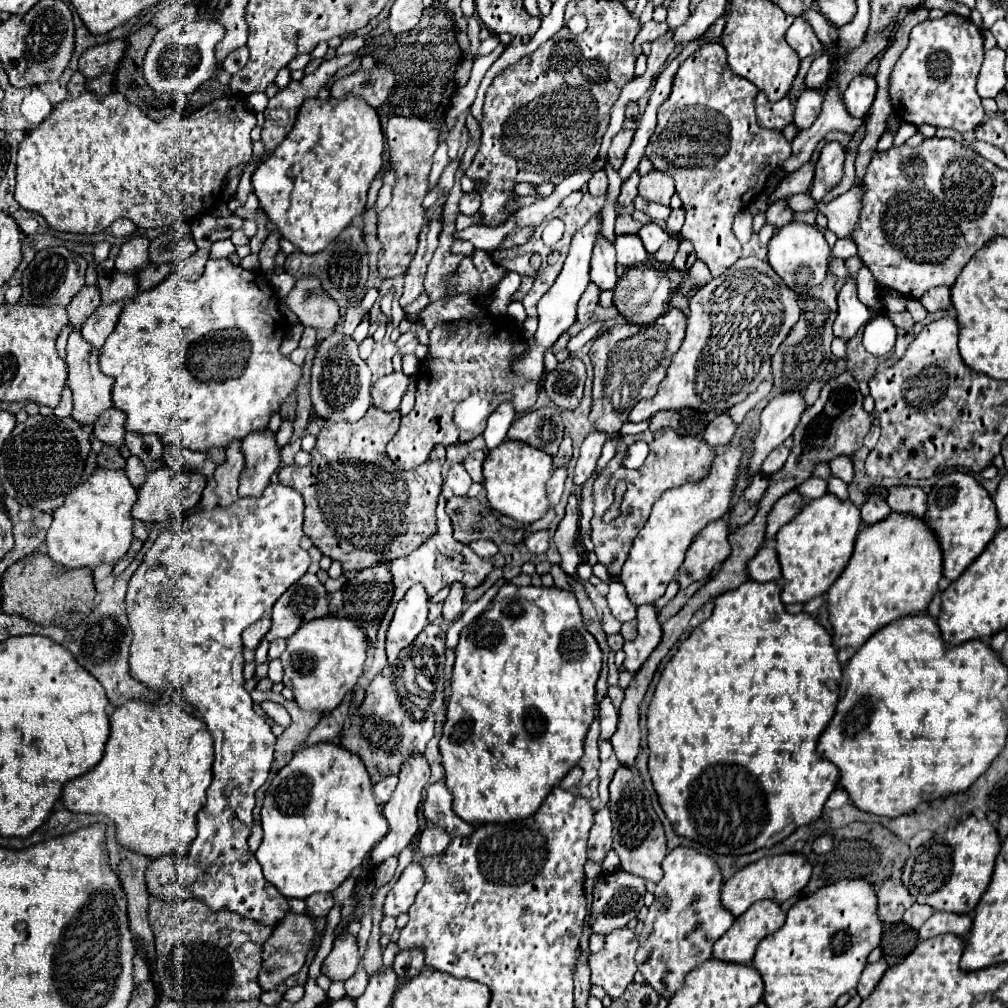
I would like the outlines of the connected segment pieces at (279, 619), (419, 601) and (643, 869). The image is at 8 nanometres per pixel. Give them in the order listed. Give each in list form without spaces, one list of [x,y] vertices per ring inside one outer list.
[[[306,572],[272,608],[272,626],[268,630],[270,642],[292,636],[302,624],[328,616],[328,592],[318,578]]]
[[[414,584],[398,602],[386,634],[388,664],[392,664],[398,652],[412,644],[414,638],[424,630],[424,626],[428,624],[428,604],[430,598],[424,592],[422,584]]]
[[[618,766],[612,782],[610,782],[610,812],[612,812],[612,826],[614,826],[614,850],[620,856],[620,868],[636,874],[644,880],[660,882],[662,878],[662,860],[666,856],[666,838],[664,828],[658,814],[652,808],[650,792],[644,788],[644,780],[638,770]]]

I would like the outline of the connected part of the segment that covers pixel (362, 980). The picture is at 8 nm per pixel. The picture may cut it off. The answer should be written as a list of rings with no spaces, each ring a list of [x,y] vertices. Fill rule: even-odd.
[[[358,968],[356,974],[346,982],[346,994],[356,1000],[366,990],[366,984],[368,984],[368,974],[364,968]]]

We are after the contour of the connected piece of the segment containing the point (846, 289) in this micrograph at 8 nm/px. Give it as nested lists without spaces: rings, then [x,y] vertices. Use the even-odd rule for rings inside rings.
[[[848,276],[838,294],[838,316],[834,320],[834,336],[850,340],[870,318],[872,314],[868,306],[864,306],[858,298],[856,280]]]

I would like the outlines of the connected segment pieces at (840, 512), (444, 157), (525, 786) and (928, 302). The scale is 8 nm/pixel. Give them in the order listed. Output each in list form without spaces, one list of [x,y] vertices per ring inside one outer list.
[[[826,492],[824,496],[810,500],[792,522],[780,528],[776,534],[776,552],[784,578],[782,602],[808,602],[828,592],[852,556],[860,526],[860,508],[850,500],[840,500],[836,494]]]
[[[440,142],[438,150],[434,152],[434,164],[432,164],[432,172],[430,172],[430,188],[434,188],[434,184],[440,178],[444,166],[448,164],[448,160],[450,160],[448,158],[448,146],[446,146],[446,142]]]
[[[506,582],[492,604],[472,622],[468,624],[462,634],[460,642],[456,646],[456,664],[452,674],[452,694],[448,698],[448,712],[446,712],[446,724],[444,734],[440,738],[440,752],[442,752],[442,766],[446,770],[446,788],[454,796],[454,812],[468,824],[480,826],[480,824],[506,824],[512,820],[524,820],[528,816],[536,814],[536,808],[544,802],[544,796],[578,764],[578,760],[584,754],[584,738],[598,714],[596,706],[596,682],[602,668],[602,650],[596,642],[596,638],[584,628],[580,606],[572,592],[560,590],[560,588],[544,588],[544,586],[524,586],[518,588],[510,582]]]
[[[936,286],[932,290],[928,290],[922,300],[924,308],[928,312],[938,312],[938,310],[948,310],[952,306],[952,290],[944,288],[944,286]]]

